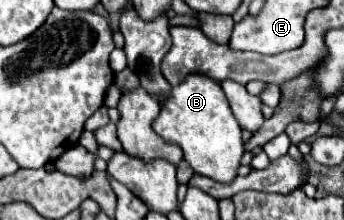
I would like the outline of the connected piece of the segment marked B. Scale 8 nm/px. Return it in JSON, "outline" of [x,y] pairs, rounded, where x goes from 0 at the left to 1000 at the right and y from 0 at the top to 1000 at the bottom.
{"outline":[[[552,345],[535,382],[523,382],[523,400],[500,400],[500,455],[477,473],[448,555],[448,591],[483,645],[517,655],[535,682],[535,727],[564,782],[640,836],[674,836],[692,800],[698,727],[709,709],[703,582],[669,509],[669,473],[640,382],[605,364],[605,345]]]}

